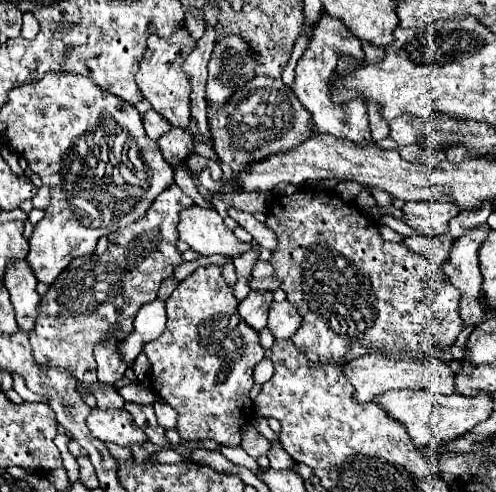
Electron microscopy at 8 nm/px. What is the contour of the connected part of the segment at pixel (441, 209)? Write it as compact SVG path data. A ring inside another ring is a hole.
M406 202L404 222L418 236L440 236L448 232L448 220L460 212L452 202Z

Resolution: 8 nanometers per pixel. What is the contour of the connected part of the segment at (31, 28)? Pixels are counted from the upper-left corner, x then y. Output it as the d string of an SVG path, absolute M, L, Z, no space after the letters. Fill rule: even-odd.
M24 14L24 24L22 24L22 36L26 40L32 40L36 38L36 34L40 32L40 26L36 22L36 18L32 14Z

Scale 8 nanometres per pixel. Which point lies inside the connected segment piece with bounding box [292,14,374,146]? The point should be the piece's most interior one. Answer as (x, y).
(313, 78)

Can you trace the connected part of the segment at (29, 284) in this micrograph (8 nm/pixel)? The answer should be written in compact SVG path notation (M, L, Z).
M26 260L8 266L8 274L4 276L4 286L10 294L10 302L14 304L18 328L30 334L36 322L40 294L36 290L37 279L34 278Z

